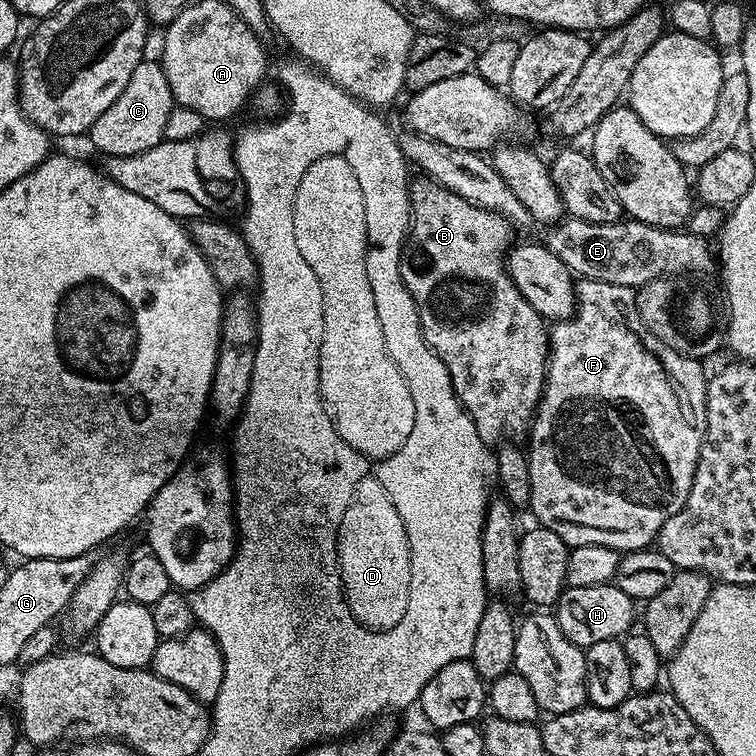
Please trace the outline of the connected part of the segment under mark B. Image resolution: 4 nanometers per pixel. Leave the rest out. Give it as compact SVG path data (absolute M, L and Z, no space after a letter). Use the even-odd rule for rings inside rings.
M413 179L410 184L412 226L408 229L400 269L420 312L424 341L442 358L456 397L470 414L474 426L478 426L478 434L485 444L496 446L516 438L512 436L523 437L531 429L532 417L544 397L550 328L508 274L506 253L514 244L514 225L505 216L472 205L436 180L421 179Z

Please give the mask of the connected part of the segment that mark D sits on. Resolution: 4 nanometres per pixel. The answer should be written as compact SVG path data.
M367 476L356 486L351 506L340 523L336 553L341 587L361 627L388 631L405 617L412 585L412 551L405 523L383 479Z

